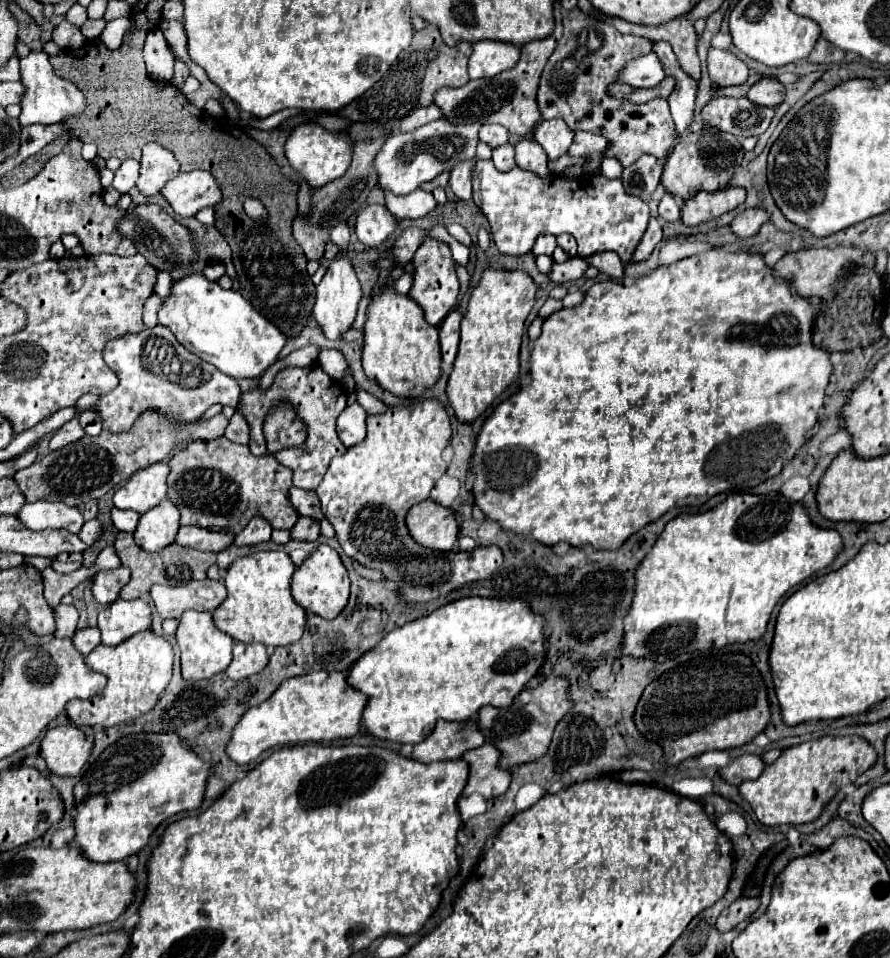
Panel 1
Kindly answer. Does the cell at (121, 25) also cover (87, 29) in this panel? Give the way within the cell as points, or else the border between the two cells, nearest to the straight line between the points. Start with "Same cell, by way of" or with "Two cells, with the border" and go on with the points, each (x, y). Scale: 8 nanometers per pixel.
Two cells, with the border (95, 41), (96, 37), (104, 30), (104, 27), (106, 26), (107, 22)

